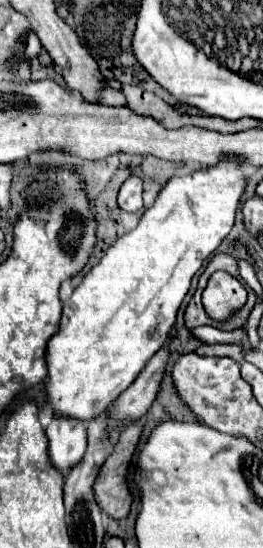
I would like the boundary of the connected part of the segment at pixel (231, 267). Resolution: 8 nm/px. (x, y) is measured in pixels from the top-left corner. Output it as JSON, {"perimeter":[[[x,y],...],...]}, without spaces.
{"perimeter":[[[216,254],[212,260],[210,260],[210,264],[206,266],[206,270],[204,270],[204,274],[202,274],[202,278],[200,278],[200,284],[202,284],[202,288],[204,288],[204,284],[206,284],[206,280],[210,278],[210,274],[214,274],[216,270],[224,270],[224,272],[228,272],[228,274],[232,274],[234,278],[240,278],[240,274],[238,274],[238,264],[236,264],[236,260],[230,256],[230,254]]]}

